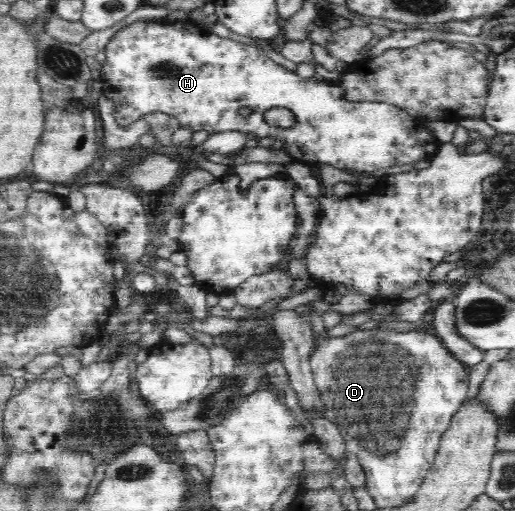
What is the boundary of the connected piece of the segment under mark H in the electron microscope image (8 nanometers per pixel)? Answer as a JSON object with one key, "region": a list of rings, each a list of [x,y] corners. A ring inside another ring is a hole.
{"region":[[[190,18],[186,20],[168,21],[166,19],[161,21],[144,21],[144,22],[133,22],[121,27],[107,43],[104,48],[106,59],[102,64],[102,73],[100,81],[103,82],[103,95],[105,95],[114,104],[115,121],[117,125],[127,128],[132,123],[137,123],[144,119],[146,115],[153,112],[161,112],[165,115],[173,116],[179,123],[180,126],[190,128],[192,132],[199,132],[204,130],[205,132],[221,133],[226,131],[239,131],[245,134],[255,134],[257,139],[260,138],[274,138],[275,141],[281,142],[283,147],[286,149],[287,154],[292,158],[293,161],[303,162],[307,165],[313,164],[331,164],[333,168],[339,168],[339,170],[345,170],[347,172],[355,173],[371,173],[374,170],[380,168],[389,168],[389,166],[401,166],[402,164],[415,163],[418,160],[432,160],[437,154],[438,148],[443,144],[435,135],[431,135],[430,130],[427,130],[427,126],[423,123],[417,122],[410,114],[407,114],[404,110],[401,110],[394,104],[387,104],[385,102],[347,102],[344,98],[345,89],[339,83],[331,83],[329,81],[317,82],[313,78],[302,78],[295,71],[289,71],[287,68],[275,63],[269,59],[267,53],[255,45],[246,45],[232,38],[221,38],[218,35],[207,30],[205,27],[201,27],[196,22],[193,22]],[[285,107],[293,111],[297,124],[290,128],[282,128],[267,125],[263,114],[265,110],[269,108],[281,108]],[[239,109],[251,109],[251,114],[242,116]]]}

